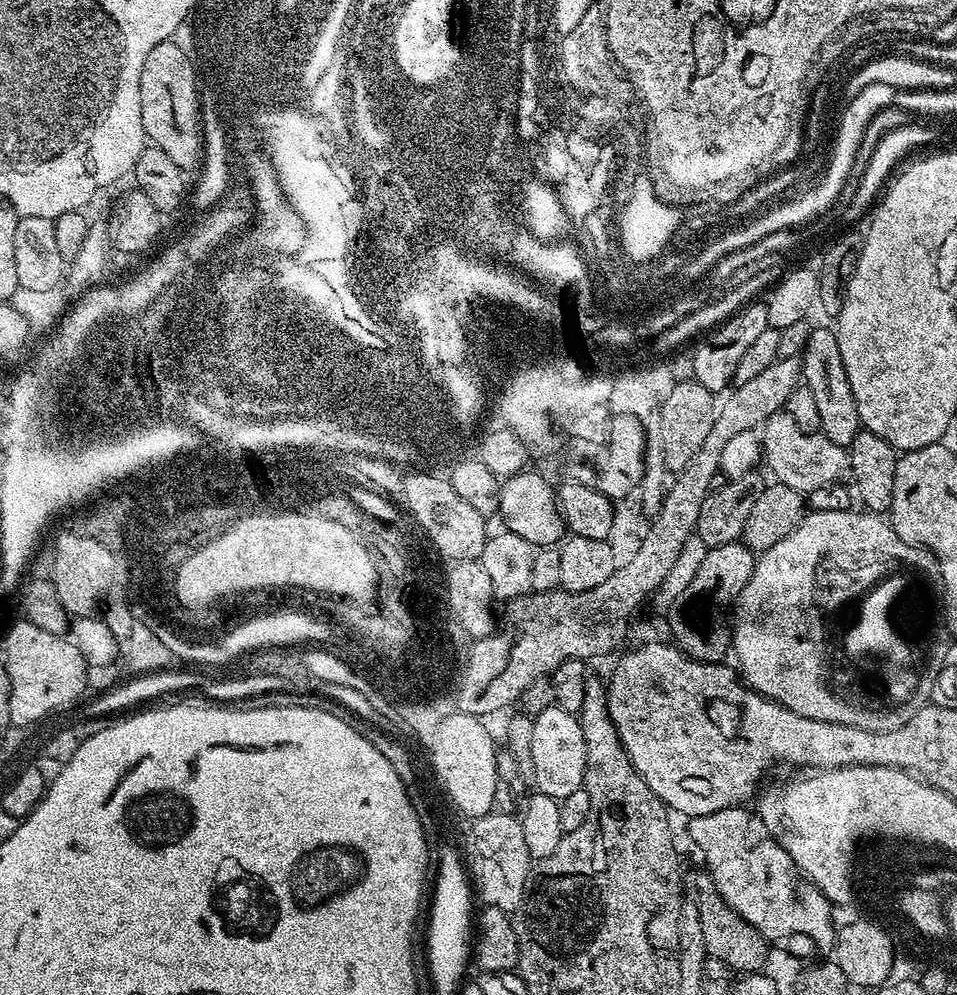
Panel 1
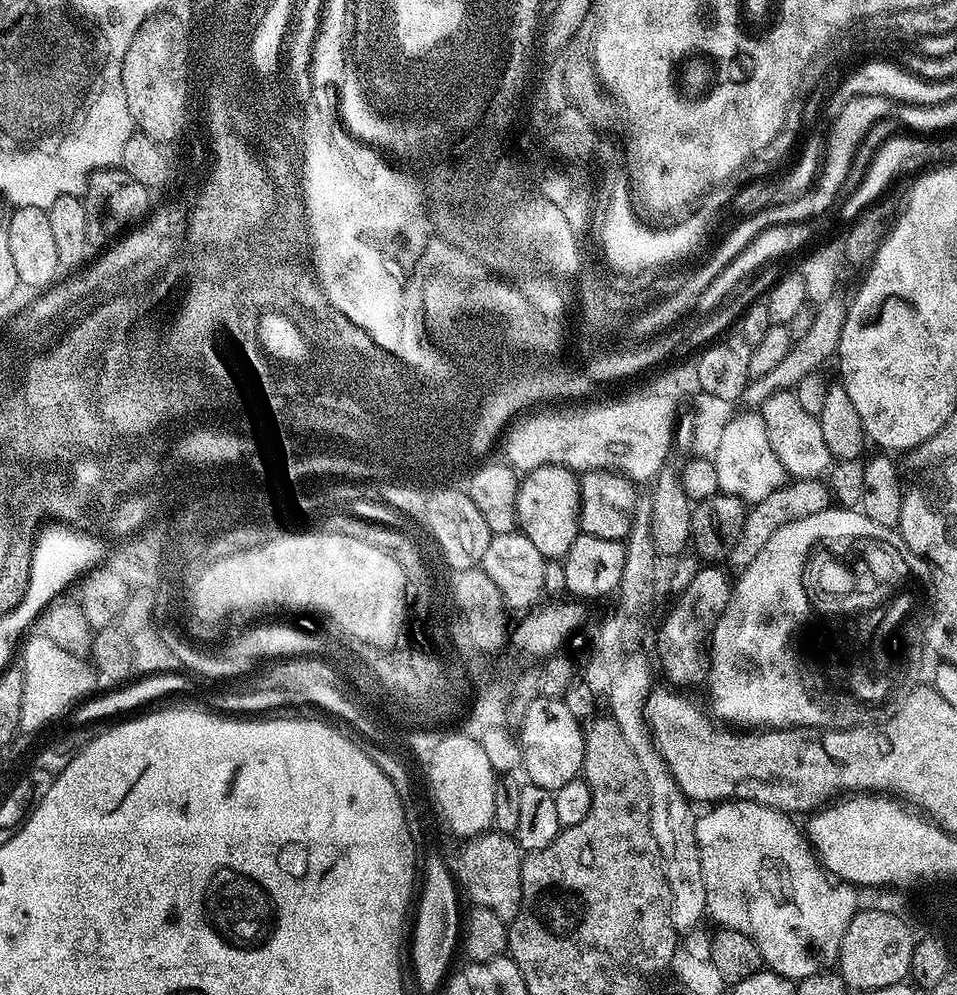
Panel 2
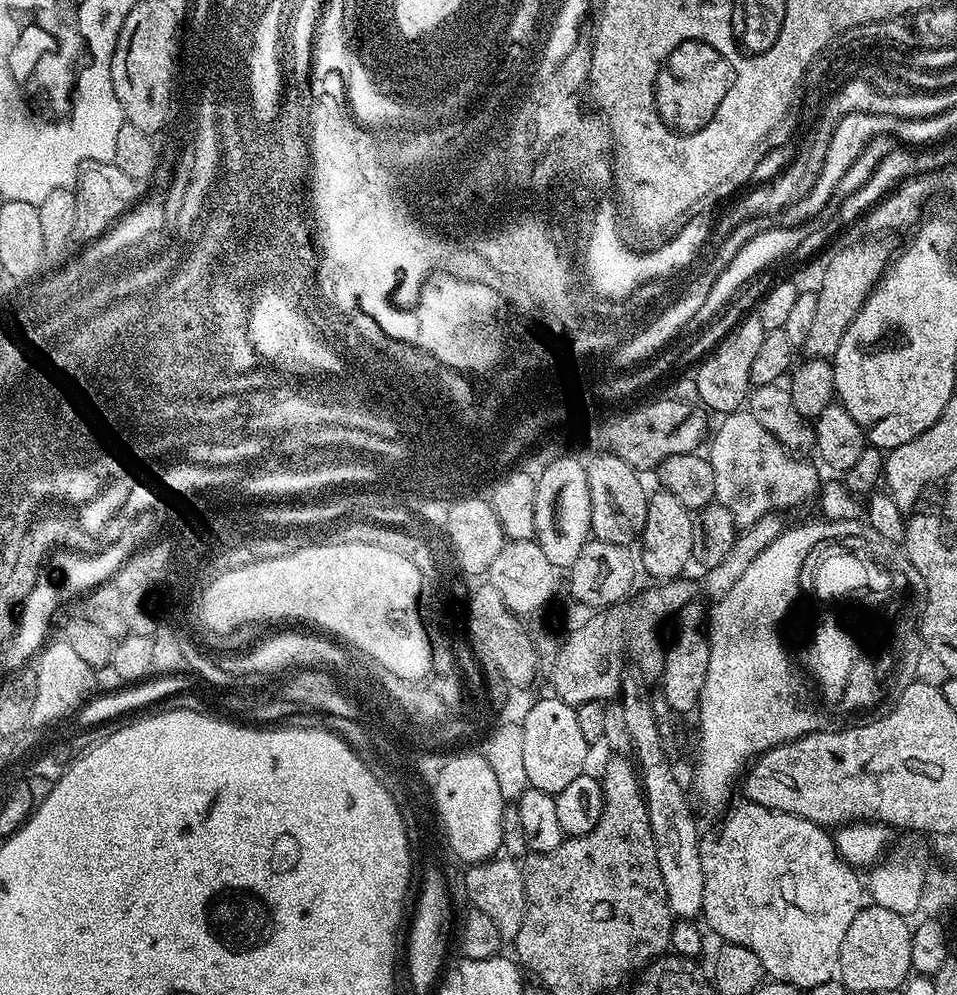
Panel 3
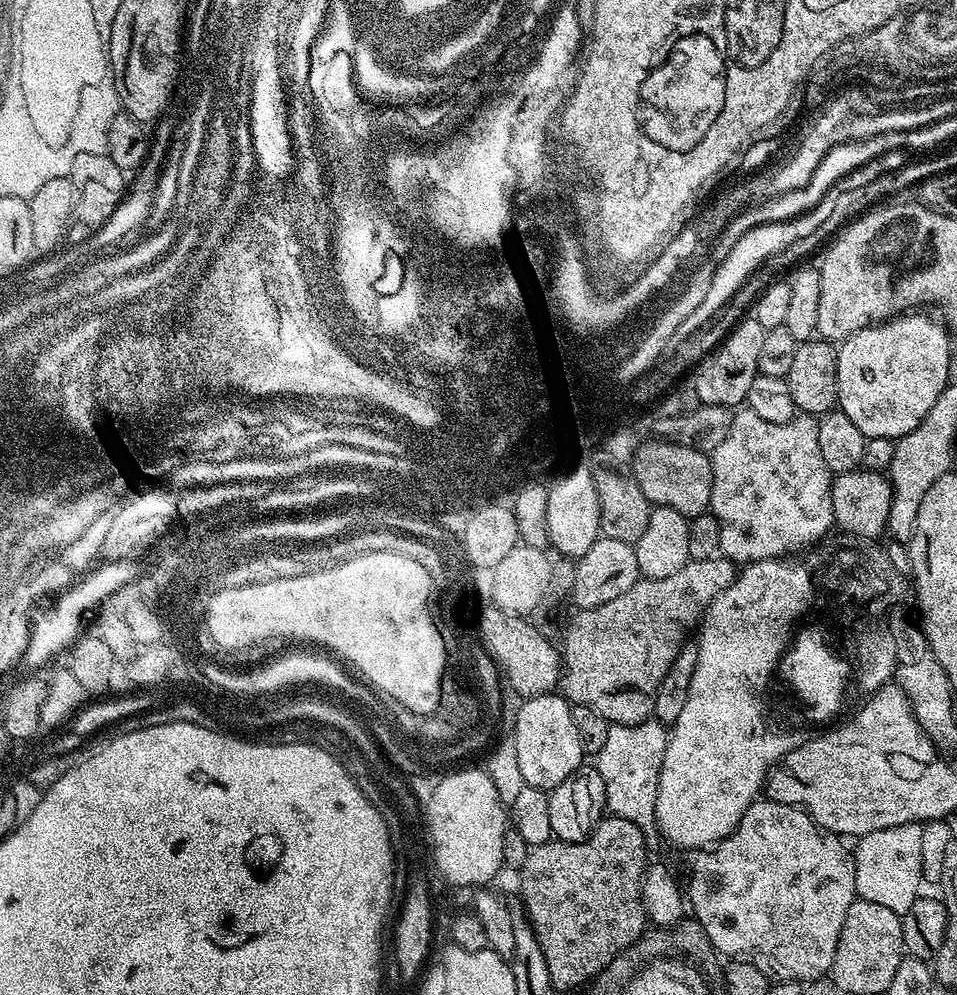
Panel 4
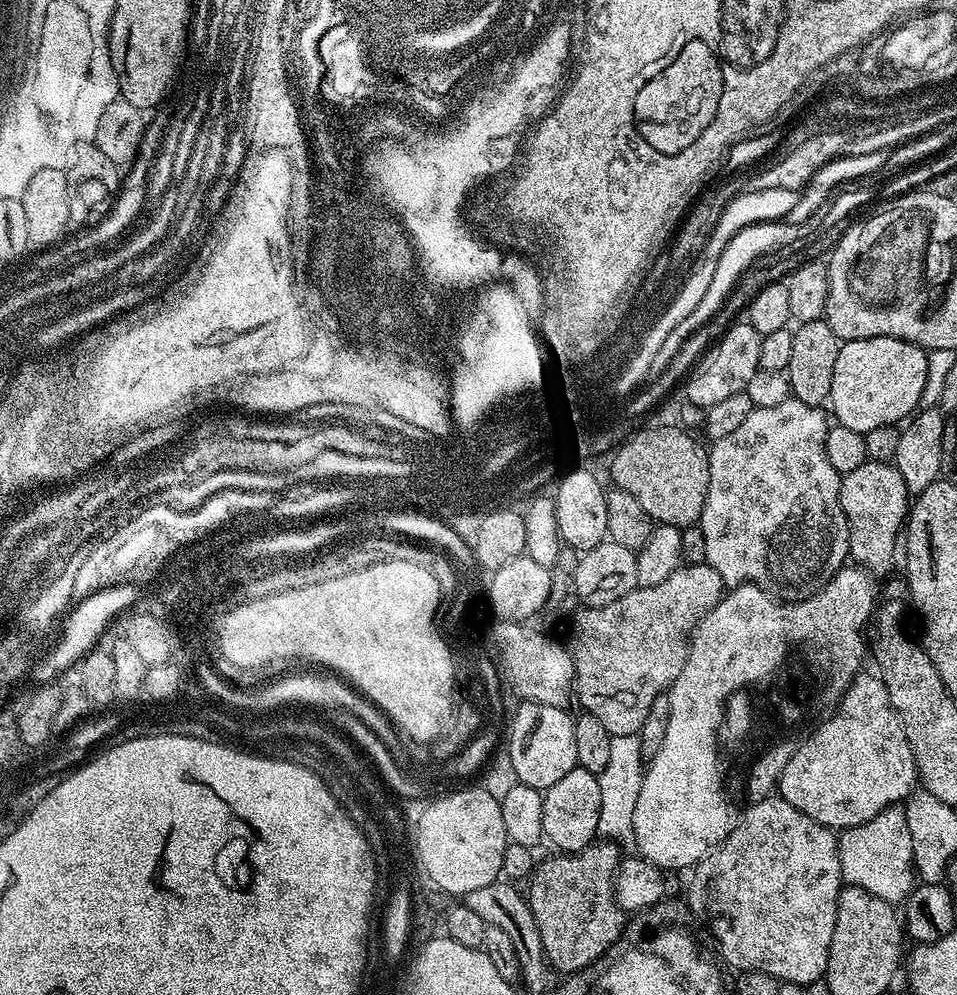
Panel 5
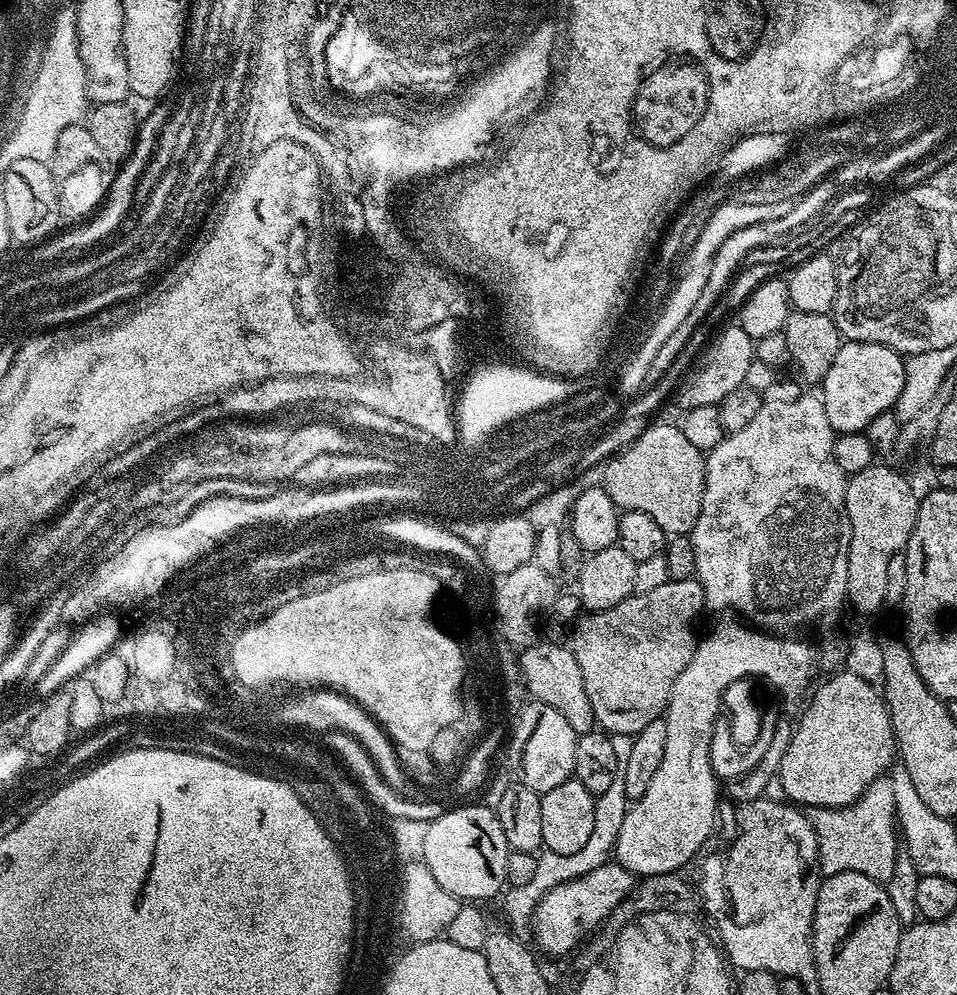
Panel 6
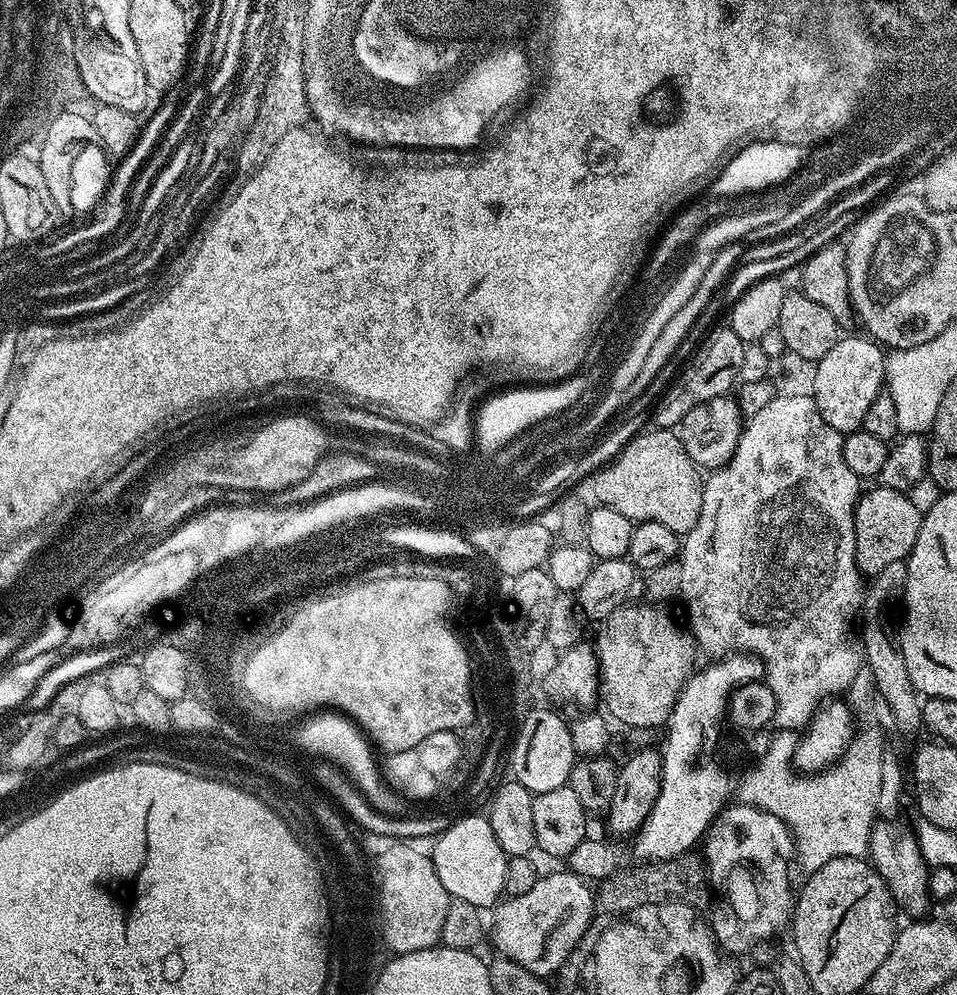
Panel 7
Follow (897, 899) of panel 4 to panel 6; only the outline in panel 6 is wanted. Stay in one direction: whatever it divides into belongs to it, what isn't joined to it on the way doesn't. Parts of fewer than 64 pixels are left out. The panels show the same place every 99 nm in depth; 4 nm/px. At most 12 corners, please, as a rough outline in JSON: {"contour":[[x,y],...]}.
{"contour":[[888,774],[845,808],[810,819],[824,876],[894,874],[898,825]]}

